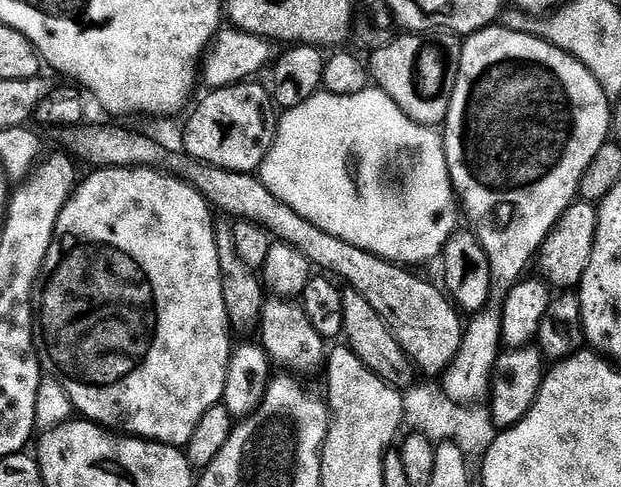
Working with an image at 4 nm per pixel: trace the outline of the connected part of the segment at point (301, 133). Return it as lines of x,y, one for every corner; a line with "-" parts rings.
376,87
359,91
359,95
331,95
319,91
311,99
307,99
307,103
299,103
299,107
284,110
277,123
277,138
273,141
273,146
265,157
265,162
261,164
259,176
267,187
267,191
271,191
271,195
275,195
280,201
287,203
287,207
291,207
296,213
303,215
303,219
313,221
315,227
319,227
355,247
366,249
368,253
374,253
385,261
392,261
394,265
417,267
413,265
433,261
436,257
438,260
444,254
447,239
451,239
451,235
458,228
459,201
455,196
453,180
449,178
444,136
432,125
415,123
386,93

